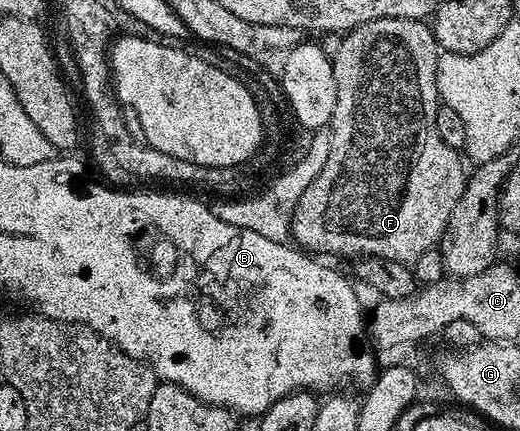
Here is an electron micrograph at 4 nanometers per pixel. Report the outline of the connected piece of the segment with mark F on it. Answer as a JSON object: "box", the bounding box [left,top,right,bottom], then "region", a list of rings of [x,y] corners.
{"box":[292,17,467,263],"region":[[[402,17],[371,19],[348,30],[338,41],[341,42],[337,54],[334,52],[331,57],[337,84],[329,133],[331,155],[327,155],[323,171],[303,191],[295,207],[292,240],[313,255],[330,253],[348,259],[382,257],[402,263],[415,262],[423,251],[440,242],[467,180],[462,154],[440,138],[436,127],[438,43],[424,20]]]}

